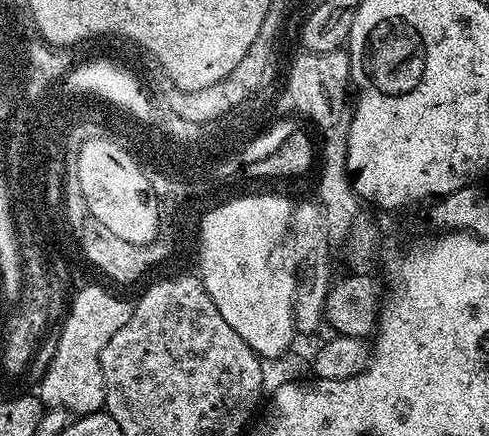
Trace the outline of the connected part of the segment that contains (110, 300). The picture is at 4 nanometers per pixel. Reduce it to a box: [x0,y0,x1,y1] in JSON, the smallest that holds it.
[37,283,133,415]

